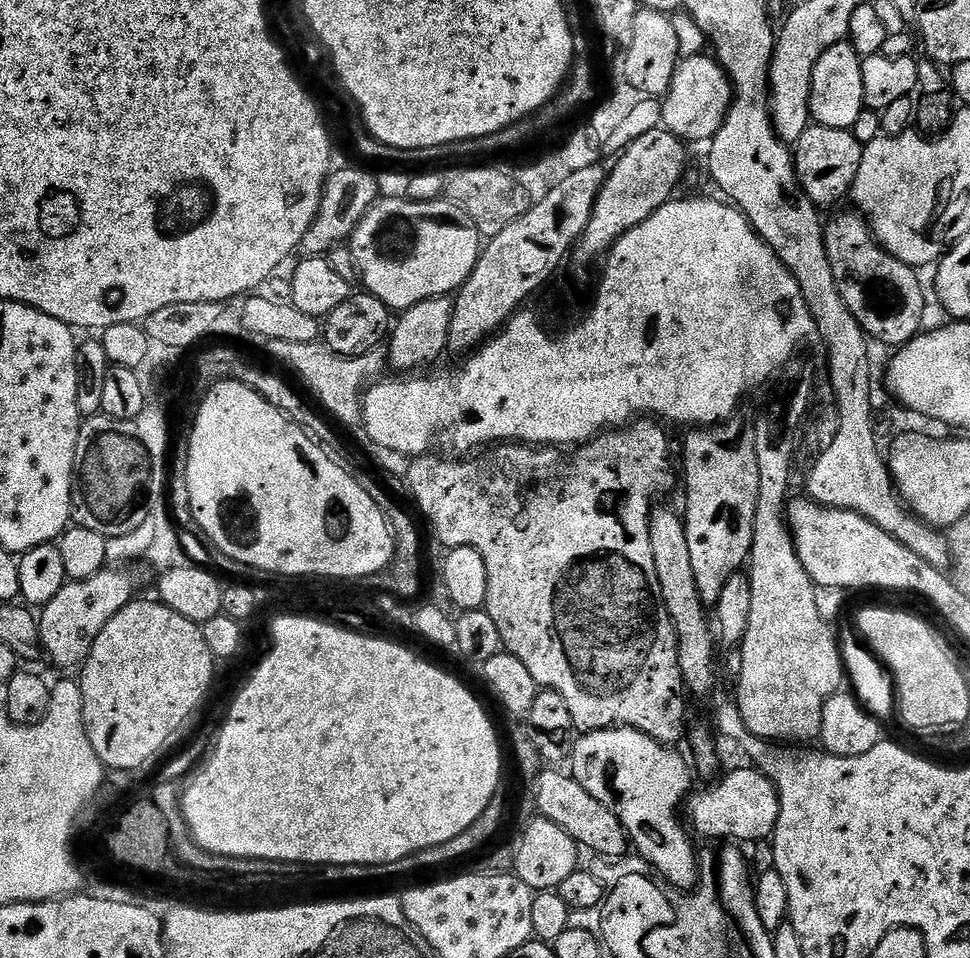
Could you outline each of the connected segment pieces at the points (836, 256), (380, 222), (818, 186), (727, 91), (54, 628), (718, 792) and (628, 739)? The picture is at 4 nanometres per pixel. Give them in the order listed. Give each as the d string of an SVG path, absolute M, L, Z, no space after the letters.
M851 211L834 217L832 221L829 219L824 225L826 254L830 258L830 266L834 270L834 282L838 282L842 302L846 302L850 314L854 314L854 318L868 335L869 341L876 343L877 340L880 344L896 344L895 346L909 344L925 327L924 288L916 277L919 276L917 269L890 255L873 236L867 219L859 211Z
M403 195L388 196L376 201L354 230L350 247L356 259L359 279L366 287L367 295L377 296L389 310L397 313L418 306L430 298L452 296L468 281L482 251L482 237L471 223L466 222L464 211L447 198L432 201L412 201Z
M813 123L802 138L794 145L796 173L806 194L816 203L816 207L827 210L831 204L847 197L852 190L854 178L858 178L858 166L862 166L864 145L860 144L852 130L847 128L827 128Z
M708 54L683 57L671 80L670 90L661 103L663 127L686 142L711 141L724 124L724 115L733 99L731 80L715 57Z
M108 566L103 572L85 580L68 580L62 590L58 590L58 594L43 605L38 616L40 647L58 667L75 669L83 665L106 622L132 603L137 595L136 580L124 570L120 566Z
M747 767L734 769L729 776L721 780L720 784L706 789L705 792L697 791L691 797L690 828L697 837L705 836L708 840L720 840L719 842L767 841L776 831L780 814L778 790L769 776L764 775L759 768Z
M603 728L577 739L570 775L622 822L631 847L640 851L650 867L657 868L674 887L692 890L698 884L696 848L685 821L680 821L680 807L685 807L693 791L694 772L676 751L633 728Z

